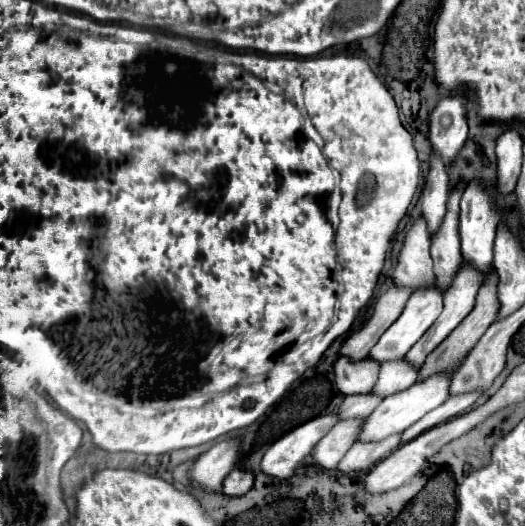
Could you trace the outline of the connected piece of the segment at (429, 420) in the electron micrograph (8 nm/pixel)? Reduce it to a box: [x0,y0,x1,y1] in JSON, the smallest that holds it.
[400,393,480,443]

